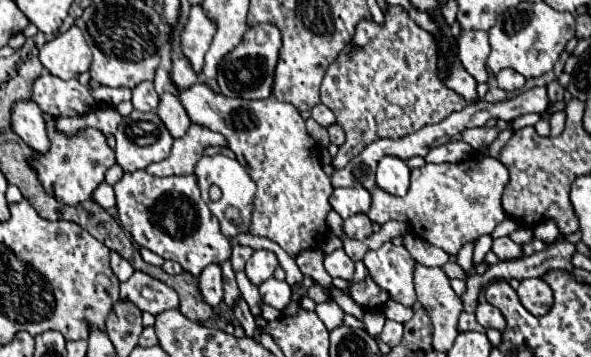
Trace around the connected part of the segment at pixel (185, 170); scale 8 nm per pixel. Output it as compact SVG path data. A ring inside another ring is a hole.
M191 125L185 137L175 139L171 155L161 163L149 165L145 171L157 177L189 175L195 171L195 165L203 157L203 149L207 145L227 145L227 141L221 133L209 131L201 125Z

